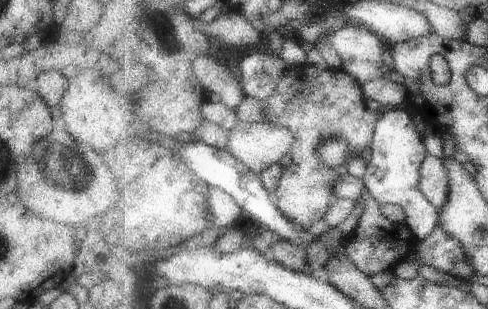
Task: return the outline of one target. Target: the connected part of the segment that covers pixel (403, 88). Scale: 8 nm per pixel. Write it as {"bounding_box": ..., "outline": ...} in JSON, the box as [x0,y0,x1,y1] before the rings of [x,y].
{"bounding_box":[363,76,410,109],"outline":[[[382,76],[363,85],[366,99],[377,101],[381,109],[396,109],[407,104],[408,92],[410,88],[406,84],[394,82]]]}

